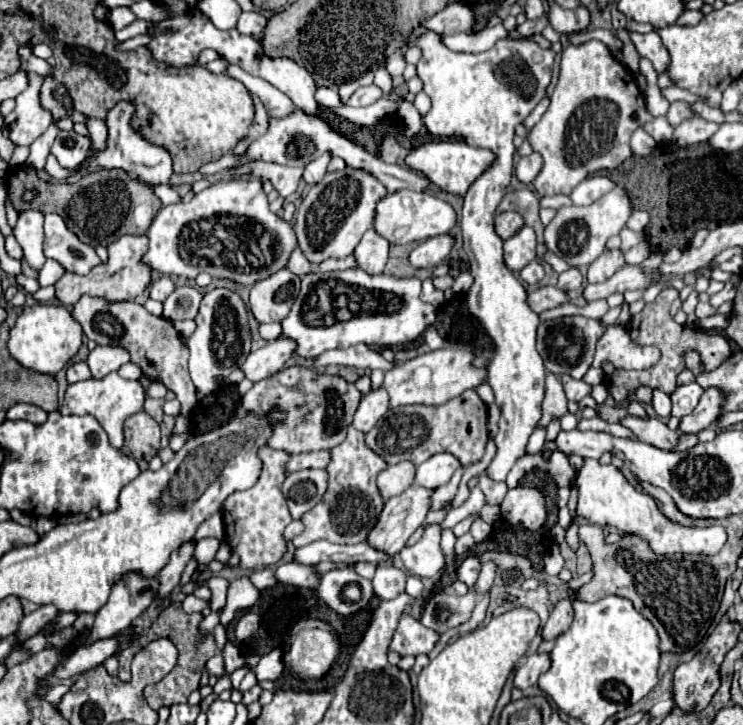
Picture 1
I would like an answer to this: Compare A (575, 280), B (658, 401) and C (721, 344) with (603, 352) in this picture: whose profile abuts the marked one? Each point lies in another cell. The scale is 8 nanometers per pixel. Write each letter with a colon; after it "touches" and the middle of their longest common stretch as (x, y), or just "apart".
A: apart
B: apart
C: touches (642, 345)

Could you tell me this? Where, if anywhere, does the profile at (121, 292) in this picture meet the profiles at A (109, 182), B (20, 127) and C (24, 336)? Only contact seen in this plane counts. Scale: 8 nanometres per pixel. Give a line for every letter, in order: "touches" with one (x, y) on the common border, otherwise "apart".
A: touches (125, 234)
B: apart
C: touches (62, 304)

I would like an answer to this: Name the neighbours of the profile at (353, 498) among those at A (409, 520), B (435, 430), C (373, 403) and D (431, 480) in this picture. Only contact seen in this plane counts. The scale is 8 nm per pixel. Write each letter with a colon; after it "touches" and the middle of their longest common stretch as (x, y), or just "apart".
A: touches (376, 522)
B: touches (373, 451)
C: touches (357, 429)
D: apart

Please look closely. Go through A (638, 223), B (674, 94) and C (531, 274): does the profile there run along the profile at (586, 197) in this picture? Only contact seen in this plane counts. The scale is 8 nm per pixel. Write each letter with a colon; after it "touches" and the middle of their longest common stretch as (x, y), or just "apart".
A: apart
B: apart
C: apart

